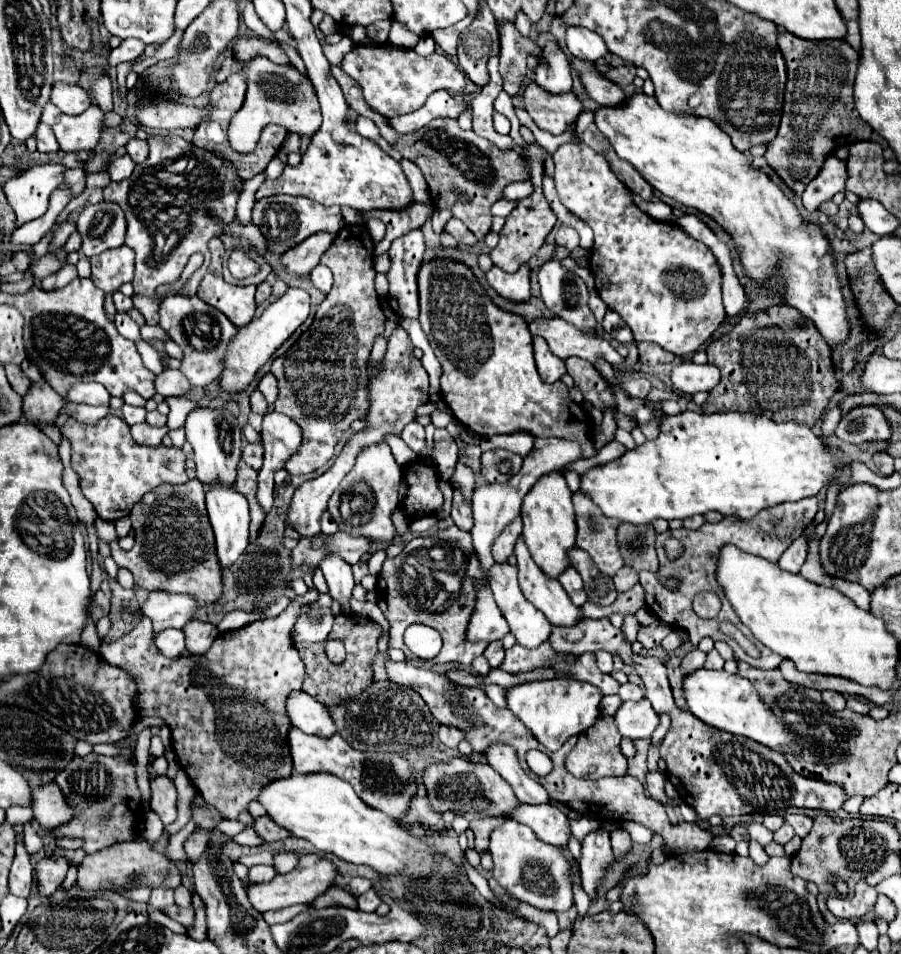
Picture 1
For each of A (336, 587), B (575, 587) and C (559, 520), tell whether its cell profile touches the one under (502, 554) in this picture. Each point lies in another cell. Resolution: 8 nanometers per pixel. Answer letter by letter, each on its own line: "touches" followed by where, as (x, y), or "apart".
A: apart
B: apart
C: touches (522, 524)

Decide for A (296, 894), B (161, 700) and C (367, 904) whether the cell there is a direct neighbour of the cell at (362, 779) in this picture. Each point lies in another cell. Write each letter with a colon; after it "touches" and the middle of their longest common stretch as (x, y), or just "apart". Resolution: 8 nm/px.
A: apart
B: touches (289, 749)
C: apart

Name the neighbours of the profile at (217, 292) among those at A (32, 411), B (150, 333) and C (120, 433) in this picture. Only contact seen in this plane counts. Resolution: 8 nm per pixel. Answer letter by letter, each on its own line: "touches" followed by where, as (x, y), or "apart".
A: apart
B: apart
C: apart

